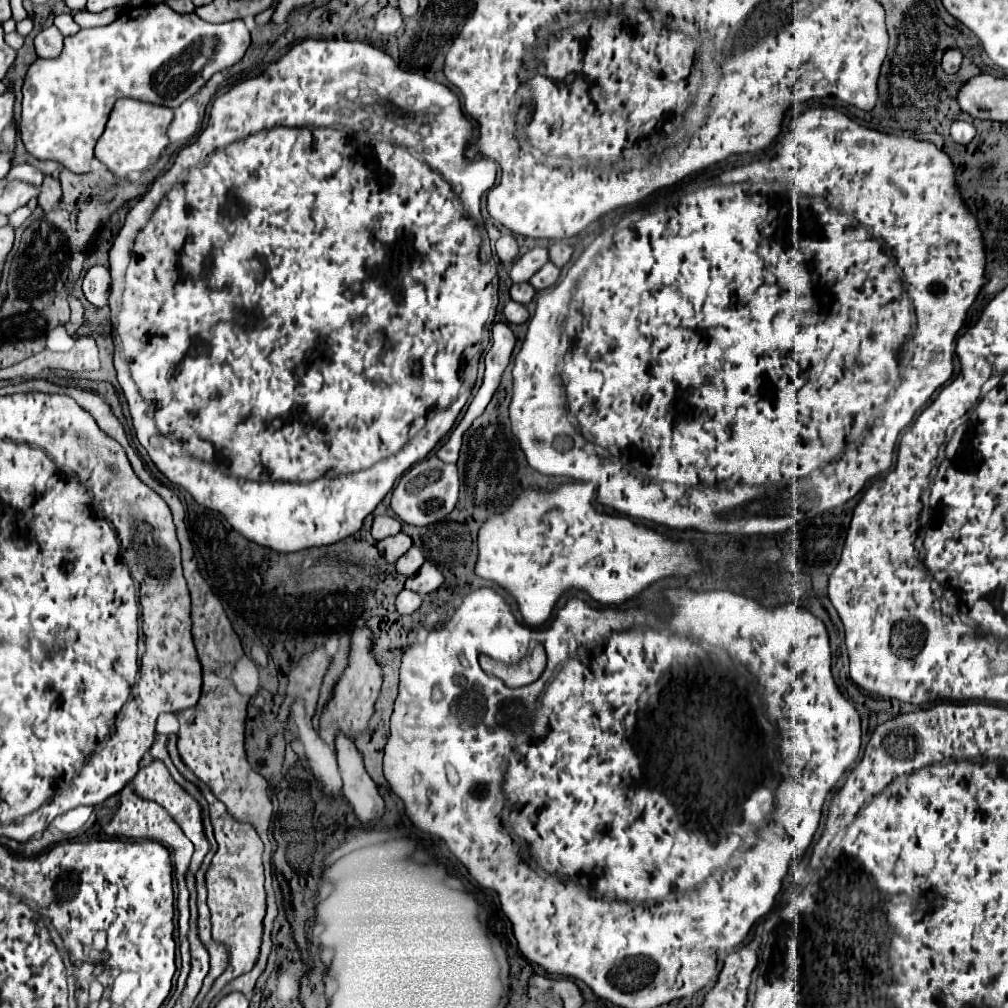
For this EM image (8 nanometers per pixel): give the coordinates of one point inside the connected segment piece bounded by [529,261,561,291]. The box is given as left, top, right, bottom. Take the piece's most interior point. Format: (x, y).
(547, 276)

